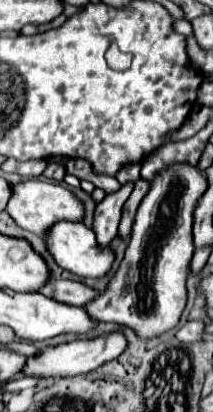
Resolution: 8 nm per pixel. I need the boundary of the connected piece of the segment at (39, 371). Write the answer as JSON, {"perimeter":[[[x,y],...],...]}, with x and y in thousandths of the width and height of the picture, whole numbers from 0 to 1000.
{"perimeter":[[[563,806],[488,811],[488,816],[432,820],[432,825],[347,825],[347,830],[319,830],[319,835],[235,840],[235,845],[188,850],[169,864],[141,864],[131,879],[113,883],[103,908],[113,913],[160,913],[160,917],[319,917],[319,913],[413,908],[413,903],[451,898],[460,888],[479,888],[488,879],[573,859],[582,845],[592,845],[592,820]]]}

